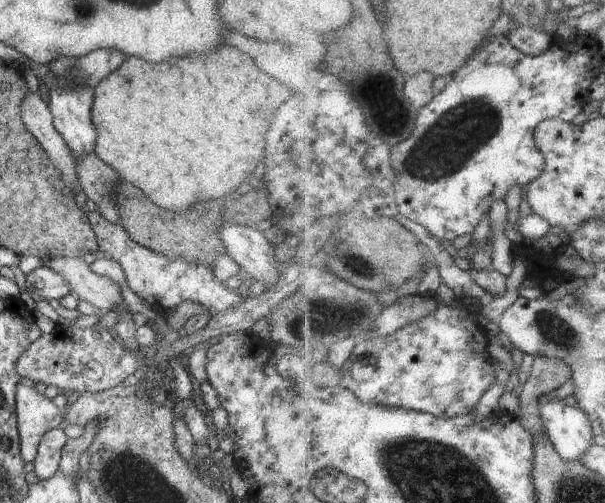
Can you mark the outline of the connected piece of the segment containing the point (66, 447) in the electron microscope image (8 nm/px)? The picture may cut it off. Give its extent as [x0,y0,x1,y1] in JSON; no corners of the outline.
[57,419,102,475]

